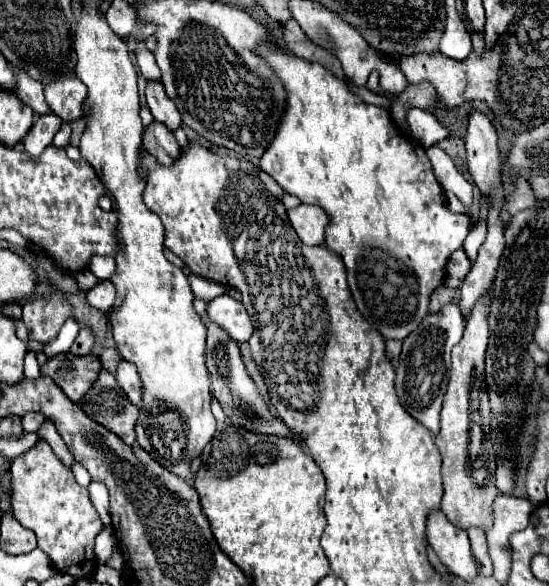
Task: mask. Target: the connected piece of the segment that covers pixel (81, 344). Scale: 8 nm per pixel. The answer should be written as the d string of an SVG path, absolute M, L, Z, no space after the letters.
M85 326L79 331L69 352L74 356L88 355L91 351L91 346L93 346L94 342L95 336L91 328L89 328L89 326Z

